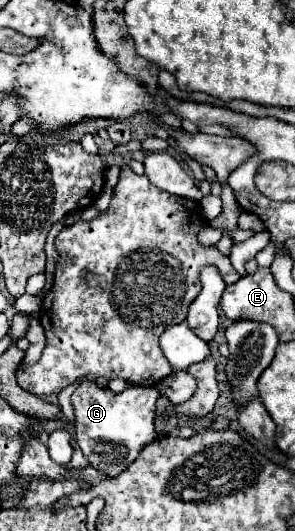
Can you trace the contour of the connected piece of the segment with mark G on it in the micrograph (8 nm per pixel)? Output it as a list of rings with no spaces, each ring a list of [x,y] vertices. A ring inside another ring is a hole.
[[[82,380],[72,394],[74,408],[74,428],[76,442],[82,448],[82,454],[88,458],[90,466],[98,472],[108,468],[108,478],[118,476],[126,470],[142,452],[146,444],[156,438],[154,416],[156,416],[156,398],[160,394],[156,388],[130,386],[120,394],[100,388],[94,380]]]

